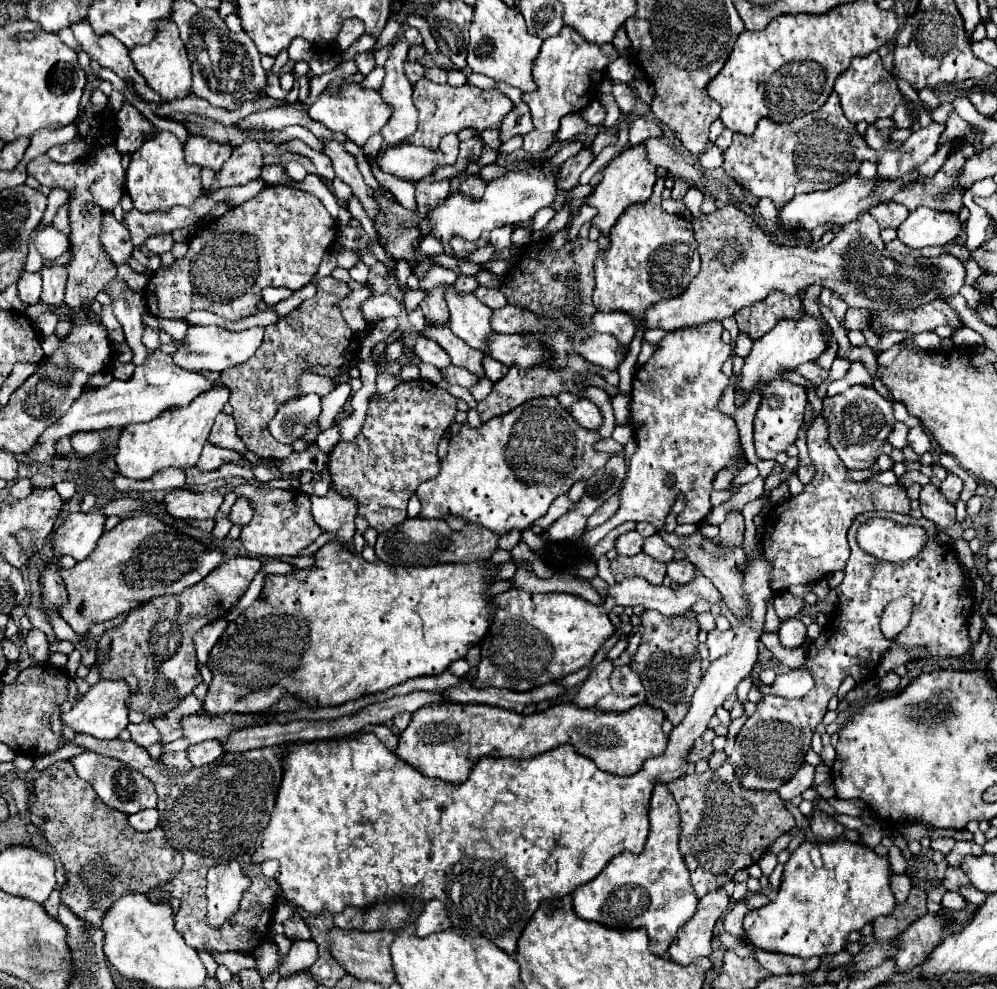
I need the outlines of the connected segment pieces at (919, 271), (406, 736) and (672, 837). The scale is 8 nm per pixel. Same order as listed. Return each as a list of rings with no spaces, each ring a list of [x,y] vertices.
[[[724,206],[724,208],[716,208],[712,214],[692,216],[690,224],[692,224],[694,238],[698,242],[698,254],[702,260],[700,272],[690,282],[688,290],[684,290],[684,294],[672,300],[658,302],[648,308],[644,316],[648,328],[662,328],[666,332],[672,332],[684,326],[700,326],[704,322],[724,320],[728,316],[734,316],[738,310],[764,300],[770,292],[784,292],[792,296],[798,290],[806,290],[806,286],[810,284],[820,284],[822,288],[834,290],[852,308],[892,310],[892,312],[914,310],[916,306],[928,304],[932,300],[938,300],[944,296],[956,296],[960,288],[964,286],[966,270],[964,270],[964,264],[956,260],[954,256],[942,254],[936,258],[912,258],[912,256],[886,252],[884,242],[878,236],[878,224],[868,212],[860,214],[854,222],[840,228],[834,240],[820,250],[810,250],[806,246],[788,246],[788,244],[772,246],[764,230],[756,224],[756,220],[736,206]]]
[[[446,702],[424,706],[412,714],[408,728],[400,734],[396,754],[424,776],[440,778],[450,784],[462,784],[476,760],[482,756],[534,758],[560,744],[572,744],[578,754],[594,760],[600,770],[618,776],[632,776],[640,770],[644,760],[664,754],[668,738],[662,732],[662,722],[664,712],[648,704],[616,714],[596,708],[584,710],[572,702],[562,702],[552,704],[546,712],[524,716],[486,704],[470,702],[456,706],[456,702]]]
[[[656,784],[650,800],[650,834],[648,842],[644,846],[642,854],[630,854],[622,852],[610,860],[610,864],[602,870],[600,876],[590,880],[588,884],[582,884],[574,892],[574,910],[580,918],[592,920],[598,924],[604,924],[608,928],[644,928],[650,938],[650,950],[656,956],[664,956],[668,952],[668,946],[676,938],[678,928],[692,918],[696,912],[698,898],[694,894],[694,888],[690,884],[690,872],[684,864],[684,858],[678,848],[680,840],[680,816],[678,806],[668,790],[666,784]]]

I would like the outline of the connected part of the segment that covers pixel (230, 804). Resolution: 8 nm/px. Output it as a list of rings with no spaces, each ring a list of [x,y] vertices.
[[[76,734],[72,742],[84,750],[120,760],[156,784],[160,828],[164,830],[168,842],[174,848],[180,848],[184,856],[186,874],[166,882],[162,890],[180,900],[180,910],[174,920],[176,930],[184,936],[186,944],[208,952],[254,952],[254,948],[264,940],[264,934],[270,930],[272,910],[276,904],[276,882],[268,878],[268,884],[252,884],[240,900],[240,910],[224,926],[212,928],[206,920],[206,872],[220,862],[250,860],[254,848],[262,842],[262,832],[270,820],[270,810],[274,808],[276,790],[282,778],[280,760],[284,746],[268,746],[236,754],[226,752],[220,760],[216,760],[216,764],[192,768],[184,776],[170,776],[164,764],[150,758],[150,754],[132,740],[122,742],[116,738],[106,742],[86,734]]]

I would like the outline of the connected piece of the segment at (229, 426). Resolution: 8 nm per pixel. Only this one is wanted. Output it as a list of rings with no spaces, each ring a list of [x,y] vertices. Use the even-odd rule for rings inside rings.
[[[220,414],[216,416],[216,422],[212,426],[212,432],[210,432],[210,442],[220,446],[220,448],[232,448],[240,454],[246,452],[246,446],[244,442],[240,442],[238,434],[236,434],[236,426],[234,426],[234,418],[228,416],[228,414]]]

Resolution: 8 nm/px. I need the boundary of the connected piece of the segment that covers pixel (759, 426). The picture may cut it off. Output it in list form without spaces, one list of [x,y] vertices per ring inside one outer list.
[[[776,380],[768,390],[762,394],[762,402],[758,406],[756,418],[754,418],[754,446],[756,454],[762,460],[774,460],[780,452],[784,452],[790,444],[796,442],[798,430],[802,426],[802,416],[804,416],[804,406],[806,406],[806,388],[796,386],[788,380]]]

